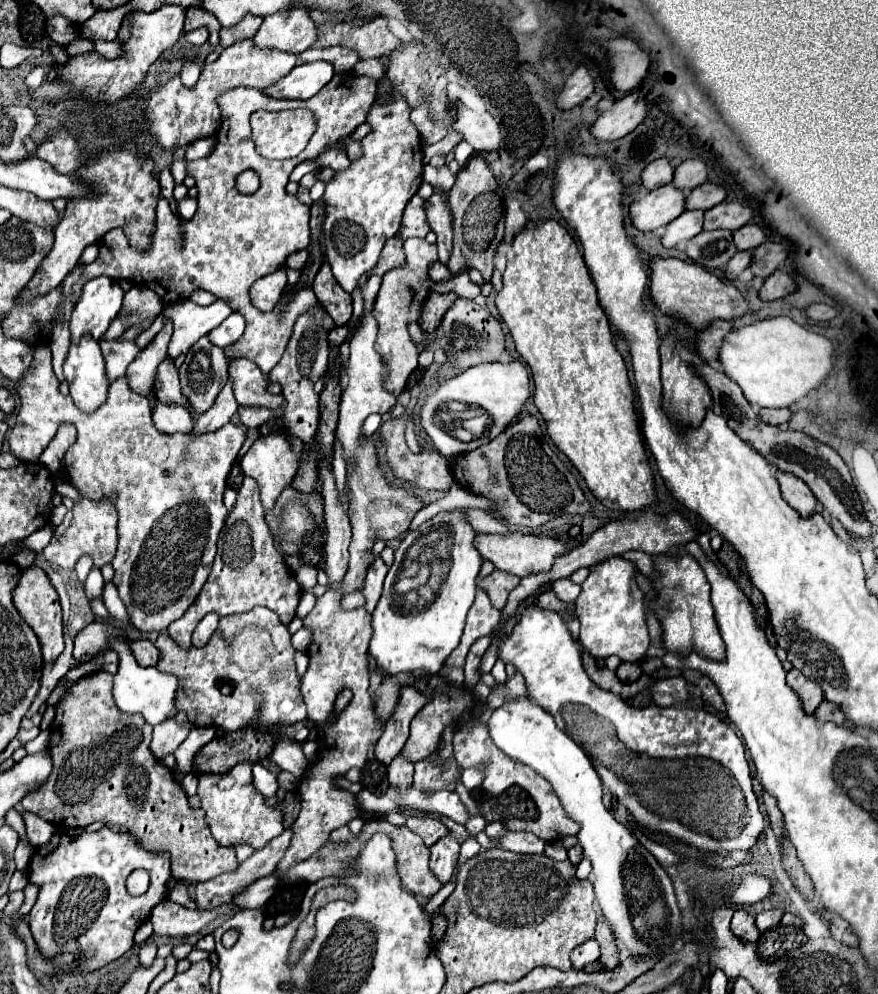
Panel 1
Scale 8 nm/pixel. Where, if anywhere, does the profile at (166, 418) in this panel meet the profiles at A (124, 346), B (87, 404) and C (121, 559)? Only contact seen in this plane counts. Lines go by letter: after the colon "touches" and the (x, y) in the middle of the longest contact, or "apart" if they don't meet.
A: apart
B: apart
C: touches (165, 433)

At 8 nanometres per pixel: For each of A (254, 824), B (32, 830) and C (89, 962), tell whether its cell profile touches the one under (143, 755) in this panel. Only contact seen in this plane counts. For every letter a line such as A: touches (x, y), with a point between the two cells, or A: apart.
A: touches (211, 831)
B: touches (42, 818)
C: touches (141, 846)

